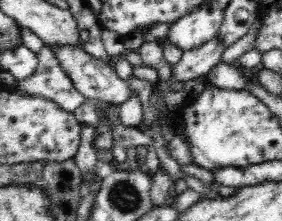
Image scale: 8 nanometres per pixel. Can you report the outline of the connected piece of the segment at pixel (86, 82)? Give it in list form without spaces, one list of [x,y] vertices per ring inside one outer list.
[[[56,45],[50,47],[53,47],[61,67],[72,79],[76,90],[79,90],[80,94],[83,94],[88,100],[111,102],[118,105],[124,104],[128,100],[132,89],[130,89],[130,85],[126,81],[116,74],[115,67],[110,67],[110,65],[104,63],[104,60],[86,53],[81,46],[80,48],[56,48]]]

